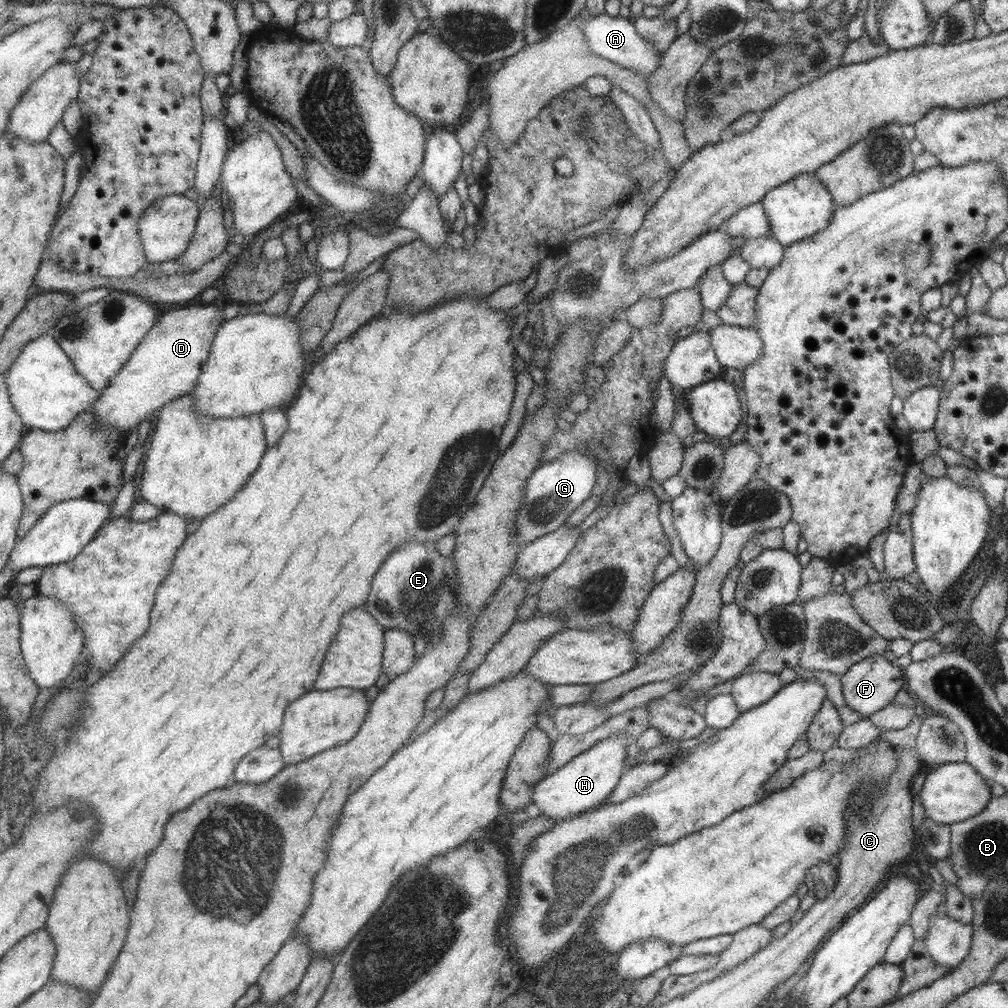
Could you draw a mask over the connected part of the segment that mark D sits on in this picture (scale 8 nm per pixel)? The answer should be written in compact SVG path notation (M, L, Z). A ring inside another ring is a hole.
M191 305L167 311L131 356L125 369L112 379L101 399L88 411L95 413L106 425L115 425L127 435L167 404L190 395L198 387L215 337L225 322L223 307Z

